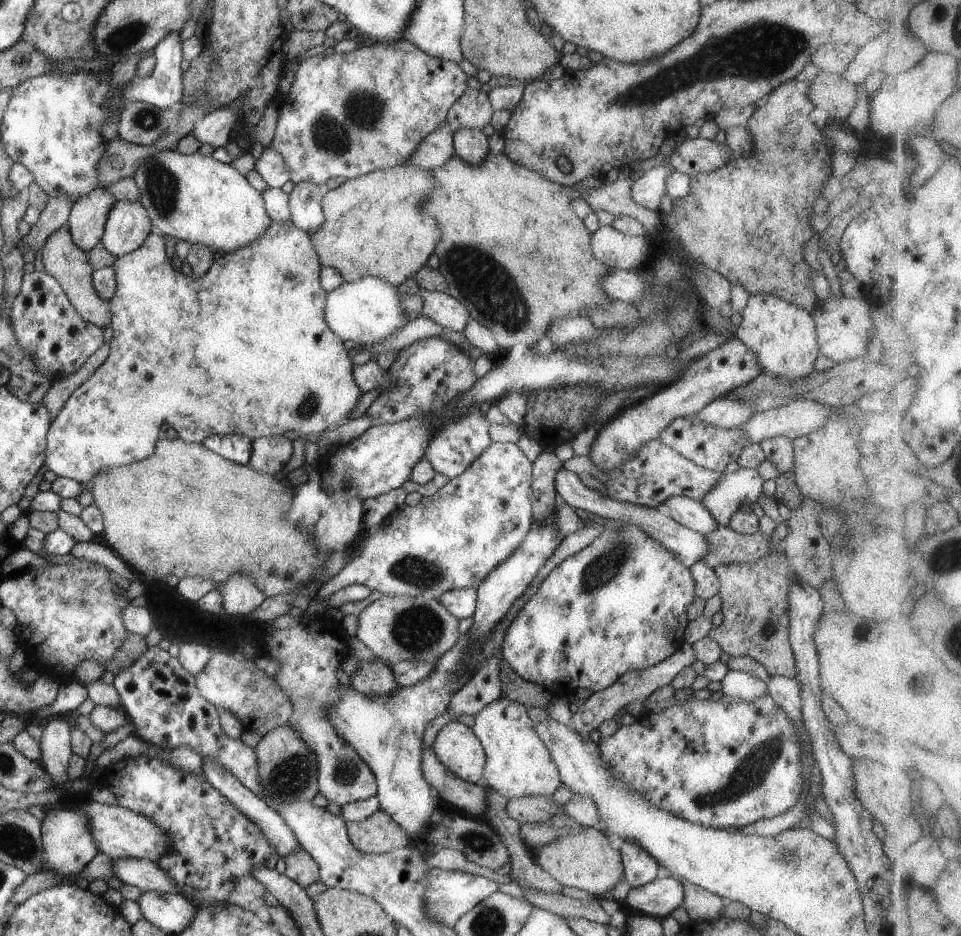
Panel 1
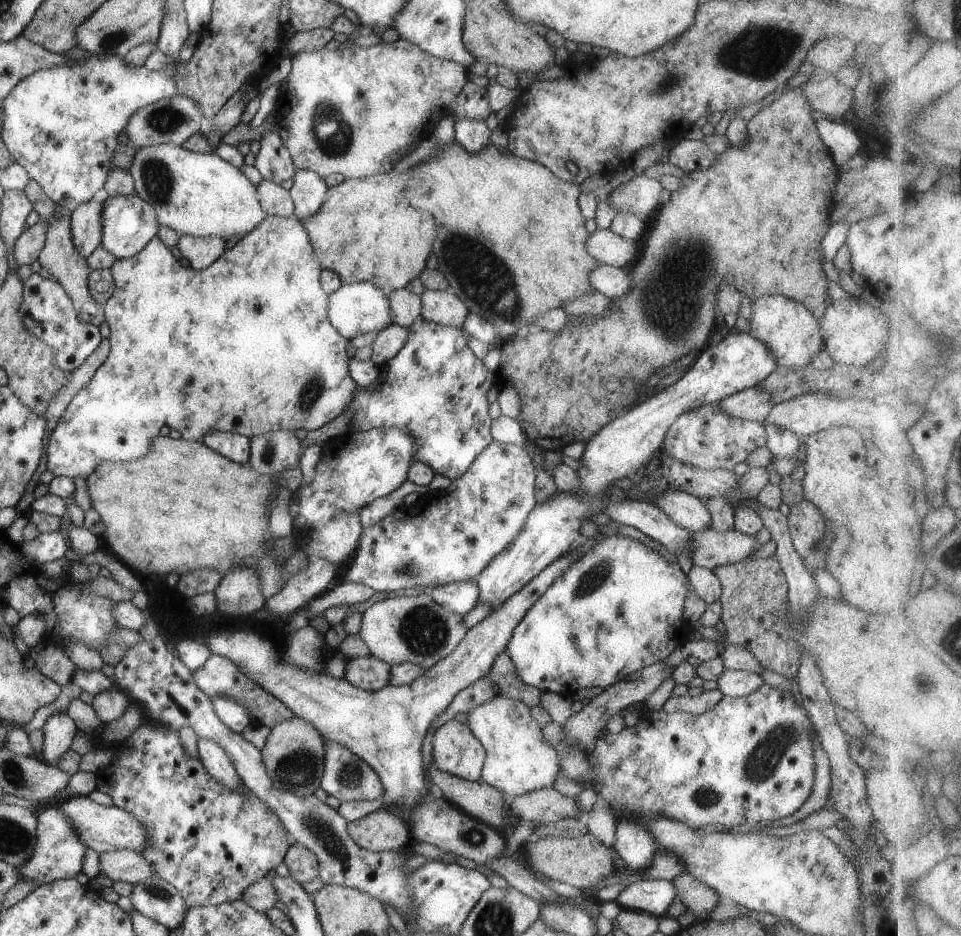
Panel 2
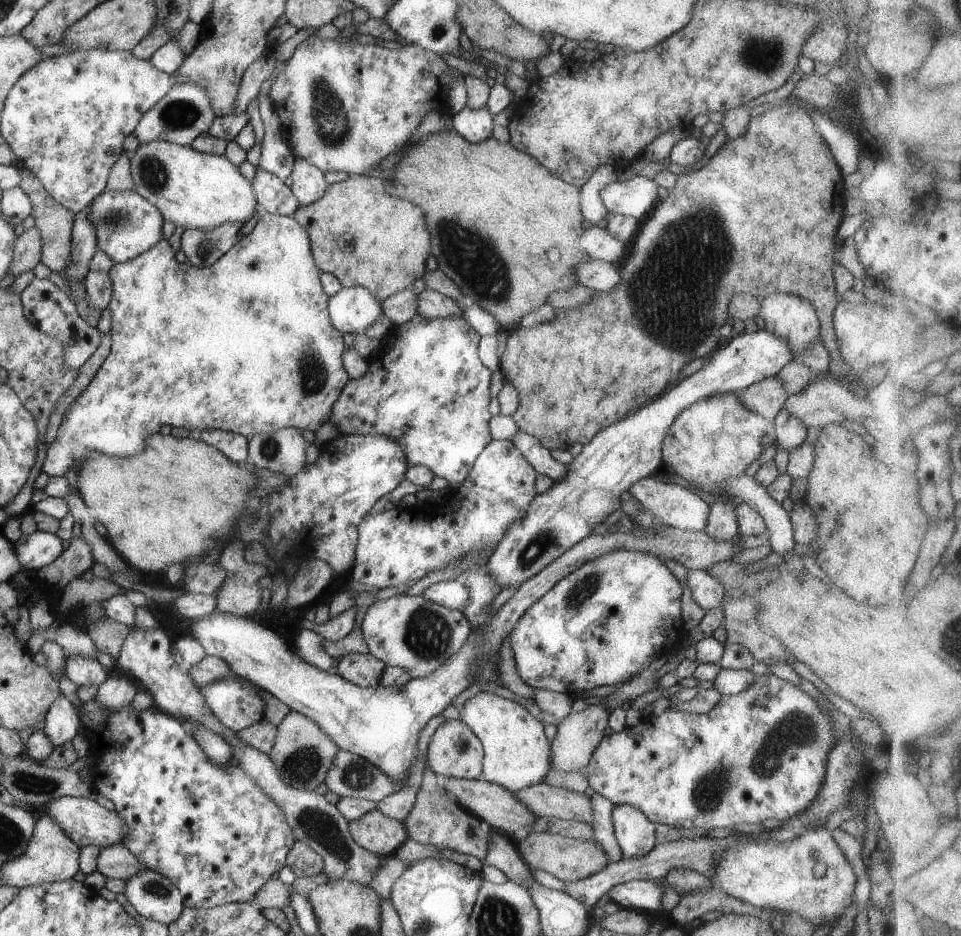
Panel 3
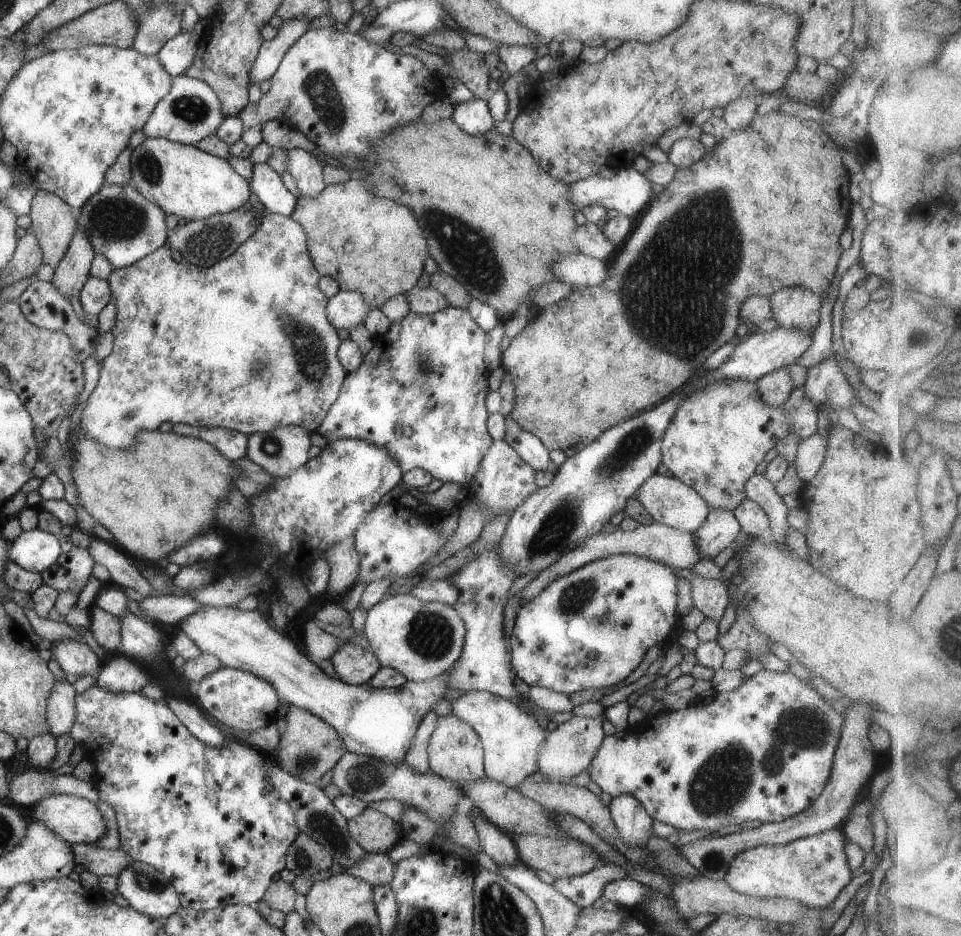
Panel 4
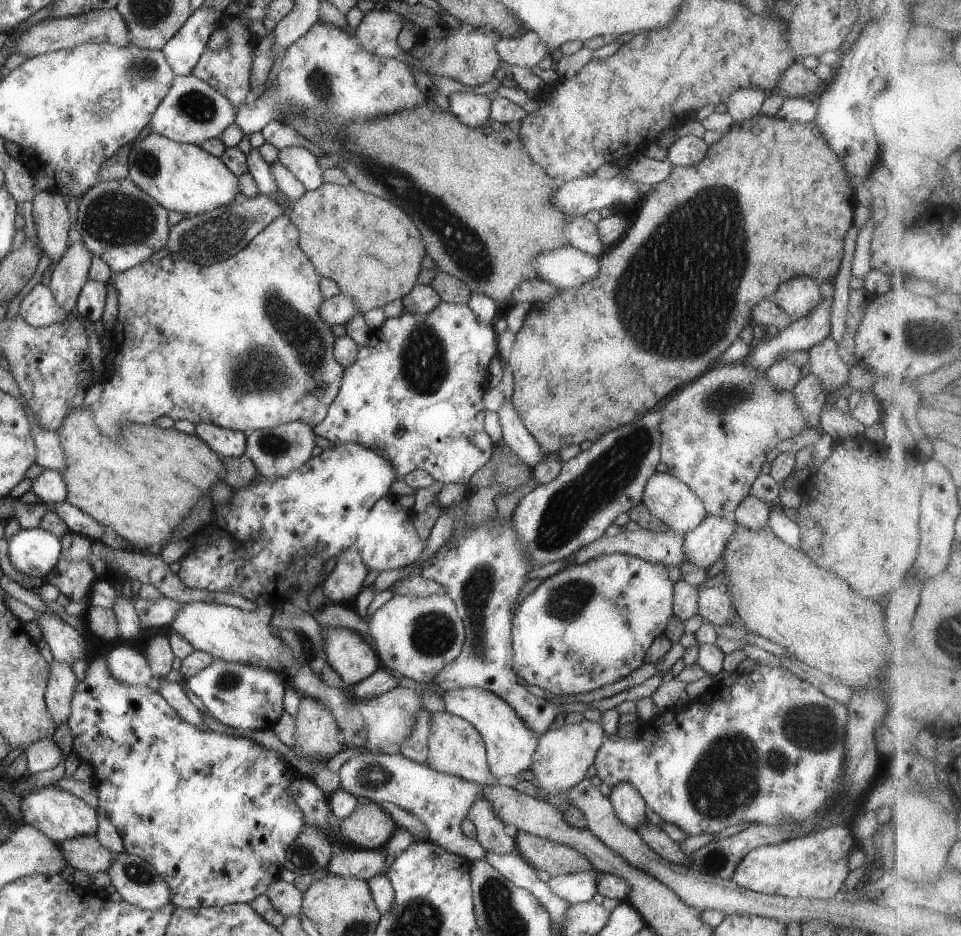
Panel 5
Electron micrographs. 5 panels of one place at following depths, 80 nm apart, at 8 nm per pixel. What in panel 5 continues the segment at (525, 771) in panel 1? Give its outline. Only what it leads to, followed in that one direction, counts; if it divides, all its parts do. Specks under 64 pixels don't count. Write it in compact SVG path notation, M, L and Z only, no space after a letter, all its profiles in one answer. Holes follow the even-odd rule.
M458 687L444 691L441 698L450 714L471 722L482 735L494 776L516 776L531 767L539 738L501 696L478 687Z

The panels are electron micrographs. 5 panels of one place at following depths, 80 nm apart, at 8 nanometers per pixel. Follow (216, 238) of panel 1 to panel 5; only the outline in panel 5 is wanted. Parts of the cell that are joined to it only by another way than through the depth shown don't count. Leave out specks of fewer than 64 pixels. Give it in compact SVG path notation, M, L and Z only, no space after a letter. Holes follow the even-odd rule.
M150 133L142 140L134 142L129 155L129 175L139 189L150 195L156 203L167 211L176 210L184 216L194 216L232 202L239 192L238 177L220 160L202 149L196 143L179 143L158 133Z

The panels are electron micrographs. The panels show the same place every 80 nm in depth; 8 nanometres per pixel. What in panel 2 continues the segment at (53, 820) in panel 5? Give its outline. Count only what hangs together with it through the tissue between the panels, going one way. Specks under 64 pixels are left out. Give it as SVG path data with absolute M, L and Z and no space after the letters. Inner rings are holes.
M72 796L54 807L58 808L64 816L68 816L68 822L76 826L80 840L88 846L88 849L91 848L98 854L116 852L116 850L132 850L139 853L148 844L144 826L130 812L115 805L103 806L93 802L88 796Z

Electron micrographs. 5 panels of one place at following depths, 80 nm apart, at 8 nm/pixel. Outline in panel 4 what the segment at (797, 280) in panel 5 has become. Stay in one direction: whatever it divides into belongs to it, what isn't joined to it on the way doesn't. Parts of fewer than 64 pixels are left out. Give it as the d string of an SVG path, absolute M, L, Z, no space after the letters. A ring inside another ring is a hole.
M802 285L781 288L769 301L776 321L783 327L813 332L819 323L823 298L809 288Z

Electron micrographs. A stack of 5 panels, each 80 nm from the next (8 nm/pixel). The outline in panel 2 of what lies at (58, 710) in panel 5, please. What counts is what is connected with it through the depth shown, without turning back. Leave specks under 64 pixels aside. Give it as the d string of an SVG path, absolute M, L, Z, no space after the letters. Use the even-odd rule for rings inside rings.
M60 710L50 714L41 730L43 742L38 757L46 764L56 766L60 756L64 756L72 748L74 736L77 736L79 729L67 710Z

